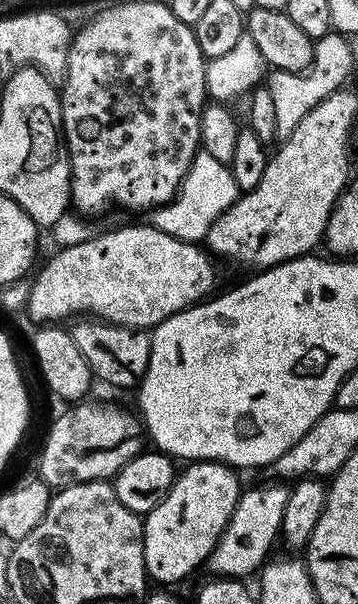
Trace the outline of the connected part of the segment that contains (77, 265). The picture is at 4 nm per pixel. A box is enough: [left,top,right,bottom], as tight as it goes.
[25,226,216,330]

